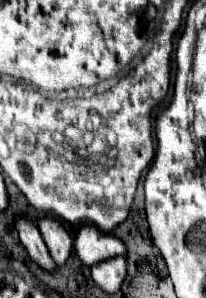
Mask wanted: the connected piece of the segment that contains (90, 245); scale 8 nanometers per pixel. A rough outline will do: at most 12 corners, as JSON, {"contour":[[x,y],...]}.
{"contour":[[91,223],[77,229],[73,249],[87,267],[125,255],[121,239]]}

